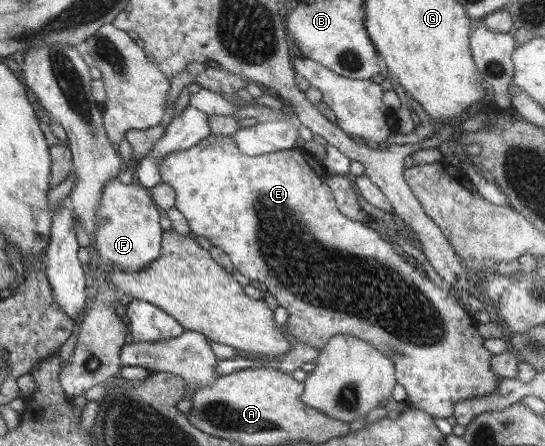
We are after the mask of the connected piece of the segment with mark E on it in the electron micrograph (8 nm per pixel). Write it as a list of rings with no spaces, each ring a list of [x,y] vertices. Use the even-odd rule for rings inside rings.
[[[210,135],[208,138],[199,141],[195,146],[191,146],[191,148],[167,153],[167,156],[161,160],[161,164],[157,166],[157,171],[161,182],[173,188],[175,194],[174,208],[185,217],[190,233],[206,242],[208,246],[223,250],[234,269],[241,276],[249,281],[259,280],[265,286],[266,292],[275,299],[276,305],[285,310],[287,317],[283,324],[283,331],[292,343],[296,341],[305,342],[305,344],[313,346],[320,352],[328,343],[328,340],[338,334],[348,334],[349,336],[356,336],[359,340],[364,340],[367,344],[371,344],[377,352],[392,359],[397,384],[401,384],[406,392],[406,404],[410,408],[429,413],[431,417],[447,418],[447,416],[452,415],[452,406],[458,400],[492,393],[496,389],[496,382],[500,378],[493,375],[489,370],[488,364],[491,354],[481,346],[483,340],[479,338],[479,332],[475,330],[475,322],[473,322],[473,328],[471,328],[471,318],[457,306],[455,299],[451,298],[453,290],[447,294],[446,290],[433,286],[427,280],[427,274],[423,270],[419,272],[417,268],[407,264],[399,254],[395,254],[391,250],[389,242],[381,240],[381,236],[377,232],[363,226],[363,223],[359,223],[359,221],[351,222],[351,219],[347,220],[343,214],[339,214],[337,208],[335,208],[333,196],[331,196],[331,192],[325,184],[327,174],[321,168],[321,162],[317,166],[319,174],[317,174],[315,168],[311,168],[311,164],[315,164],[315,160],[309,154],[303,154],[303,150],[299,148],[281,150],[260,156],[245,156],[245,153],[242,153],[233,142],[232,137]]]

